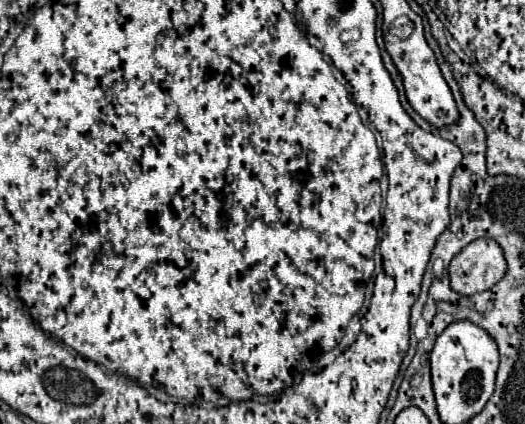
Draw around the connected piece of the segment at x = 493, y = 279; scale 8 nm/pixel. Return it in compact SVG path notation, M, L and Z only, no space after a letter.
M489 238L467 244L449 264L449 282L457 294L471 296L497 284L507 270L503 250Z

